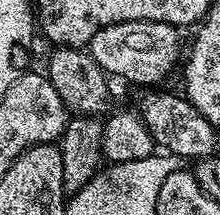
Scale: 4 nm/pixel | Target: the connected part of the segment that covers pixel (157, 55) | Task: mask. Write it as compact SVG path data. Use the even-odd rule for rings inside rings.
M131 20L103 26L99 32L95 32L87 49L95 64L99 64L106 75L145 86L143 88L153 88L158 85L156 82L163 81L172 72L181 54L181 38L177 34L180 34L178 27L166 22Z

